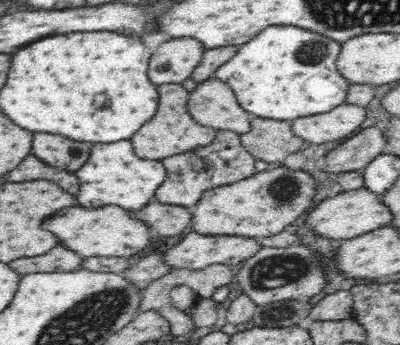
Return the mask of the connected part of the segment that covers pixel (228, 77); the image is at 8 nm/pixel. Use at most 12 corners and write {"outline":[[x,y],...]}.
{"outline":[[268,26],[215,72],[250,116],[346,102],[340,42]]}

